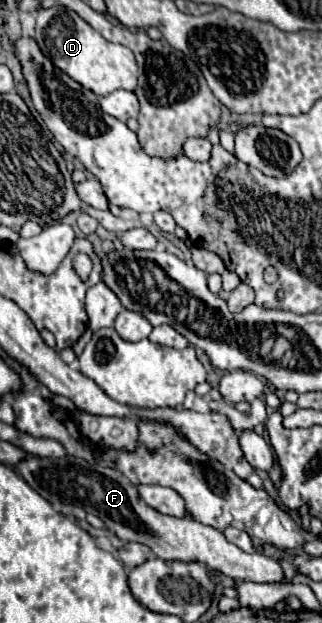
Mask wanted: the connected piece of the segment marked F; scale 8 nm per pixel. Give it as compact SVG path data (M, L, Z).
M27 454L17 464L19 474L25 478L25 482L39 492L45 500L51 504L63 502L63 504L79 504L87 514L99 516L107 530L111 530L117 538L123 542L141 542L147 544L155 556L163 560L183 560L191 562L197 560L211 570L217 570L225 576L231 576L235 580L251 580L251 582L285 582L283 570L279 562L265 554L247 554L235 544L227 542L225 534L213 526L205 526L191 516L185 518L173 518L157 512L155 508L147 506L137 486L129 482L125 474L113 468L105 468L99 464L91 464L83 458L65 456L65 458L41 458L35 454Z

